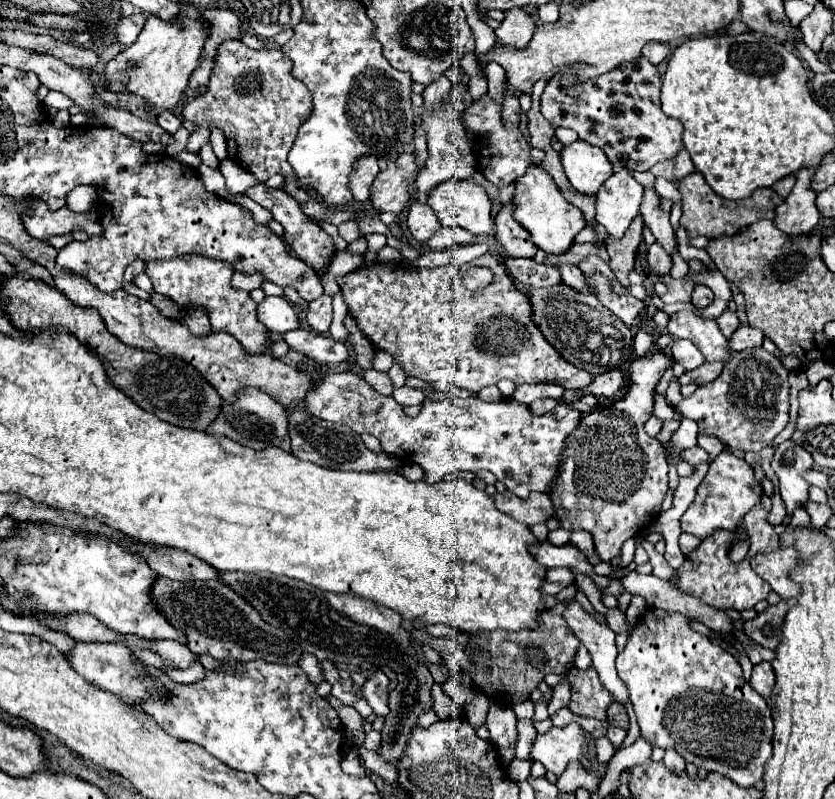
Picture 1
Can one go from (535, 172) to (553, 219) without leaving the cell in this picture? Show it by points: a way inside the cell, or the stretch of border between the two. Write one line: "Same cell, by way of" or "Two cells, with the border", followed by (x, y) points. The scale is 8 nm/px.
Same cell, by way of (544, 189)

